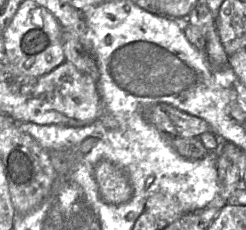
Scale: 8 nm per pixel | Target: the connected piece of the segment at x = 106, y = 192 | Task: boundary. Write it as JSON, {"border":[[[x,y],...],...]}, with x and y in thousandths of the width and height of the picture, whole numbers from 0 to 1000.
{"border":[[[415,696],[382,726],[382,770],[402,843],[419,874],[443,887],[520,878],[541,843],[541,817],[512,748],[472,713]]]}

